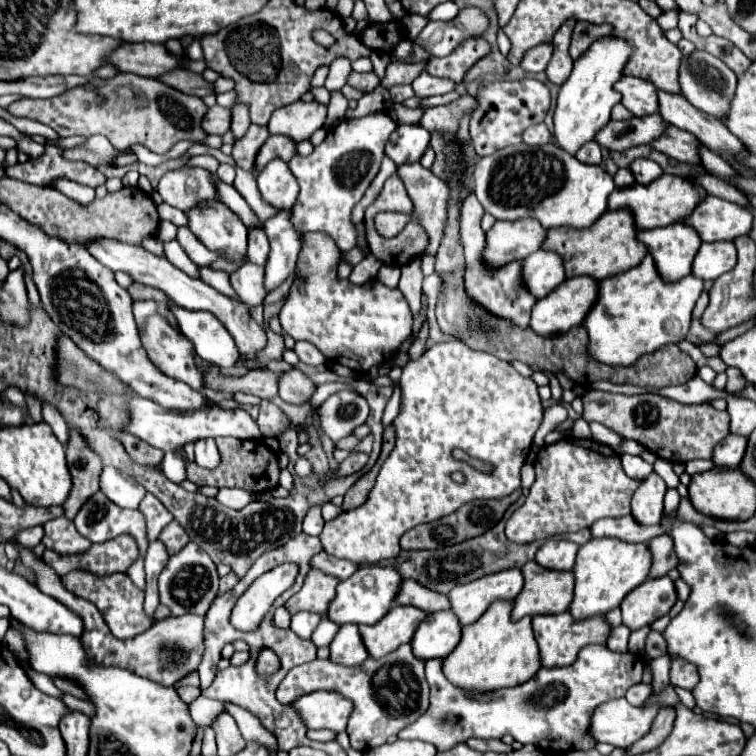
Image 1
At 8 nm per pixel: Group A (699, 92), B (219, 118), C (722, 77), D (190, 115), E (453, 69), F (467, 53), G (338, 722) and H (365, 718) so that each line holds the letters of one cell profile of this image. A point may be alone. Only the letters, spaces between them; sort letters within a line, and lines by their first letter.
A C
B
D
E F
G
H

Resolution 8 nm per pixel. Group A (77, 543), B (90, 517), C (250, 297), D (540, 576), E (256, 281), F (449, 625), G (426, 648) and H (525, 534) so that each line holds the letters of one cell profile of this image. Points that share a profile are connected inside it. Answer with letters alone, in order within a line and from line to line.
A
B
C E
D
F G
H

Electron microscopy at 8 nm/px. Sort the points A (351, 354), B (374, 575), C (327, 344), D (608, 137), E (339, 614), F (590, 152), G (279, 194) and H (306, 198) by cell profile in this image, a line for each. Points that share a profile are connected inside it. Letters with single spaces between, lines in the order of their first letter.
A C
B E
D
F
G
H

